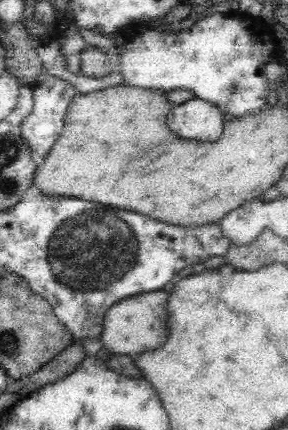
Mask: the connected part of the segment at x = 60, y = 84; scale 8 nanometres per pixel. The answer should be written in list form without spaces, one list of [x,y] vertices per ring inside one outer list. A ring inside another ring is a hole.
[[[42,71],[37,78],[37,81],[32,85],[34,108],[24,120],[22,125],[16,131],[29,144],[32,153],[37,153],[41,157],[48,154],[49,149],[53,147],[53,143],[63,131],[64,117],[68,110],[70,100],[78,92],[73,85],[60,77],[48,74]]]

